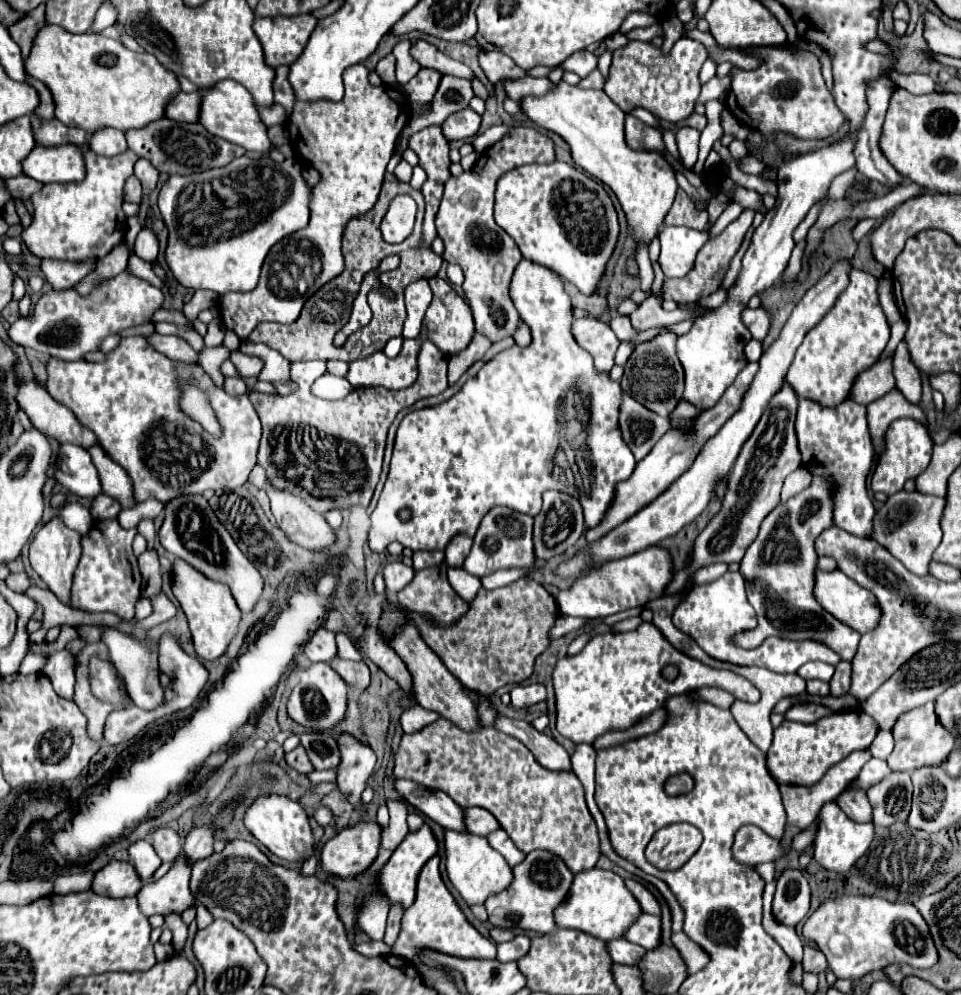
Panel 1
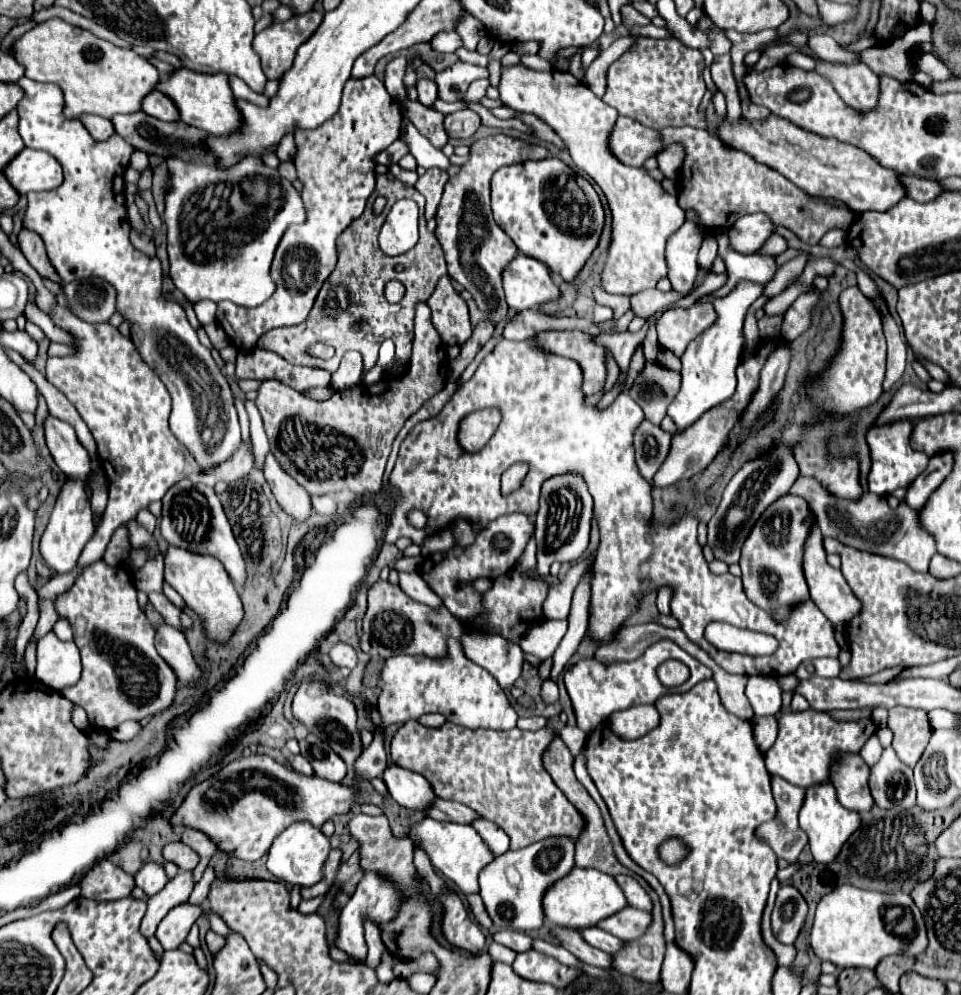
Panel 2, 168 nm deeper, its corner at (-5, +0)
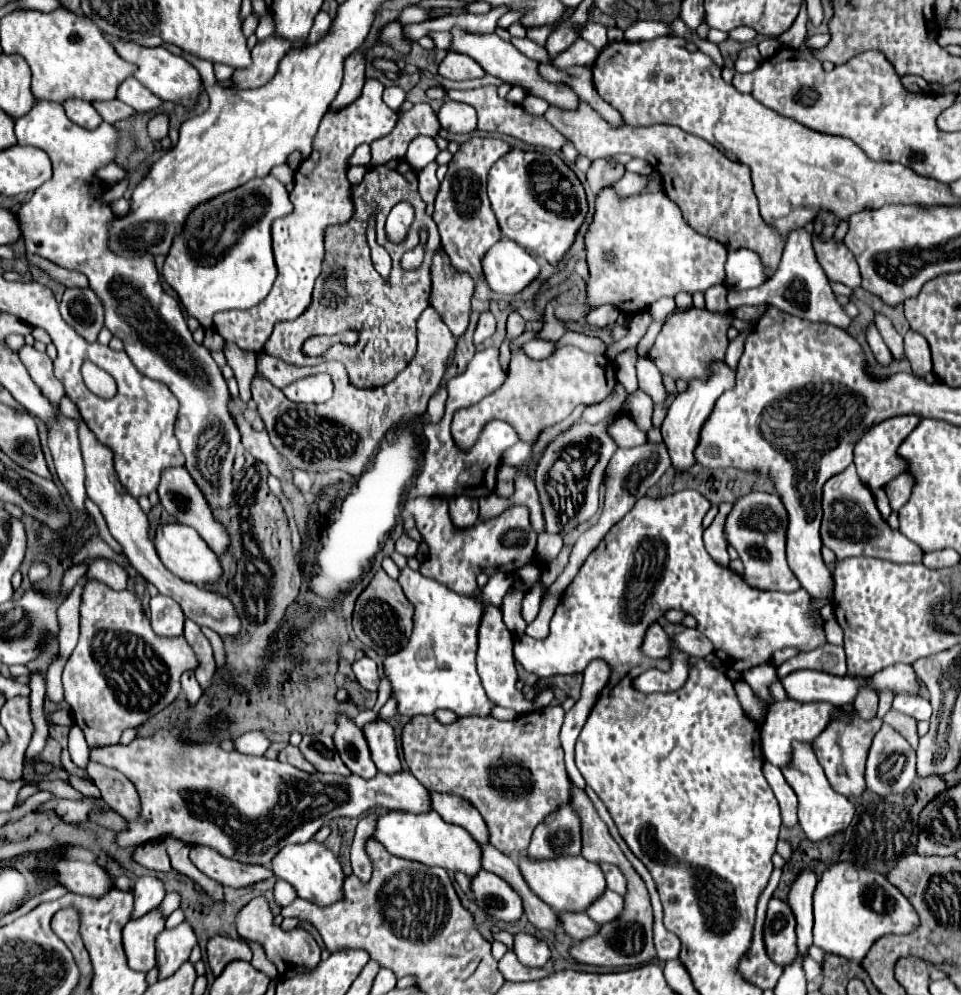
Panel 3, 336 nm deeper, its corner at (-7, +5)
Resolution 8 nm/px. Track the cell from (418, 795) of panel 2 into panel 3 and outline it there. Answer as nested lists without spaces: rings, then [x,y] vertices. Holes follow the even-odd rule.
[[[373,719],[371,723],[363,725],[363,733],[377,769],[385,775],[401,773],[401,761],[397,755],[393,727],[383,719]]]

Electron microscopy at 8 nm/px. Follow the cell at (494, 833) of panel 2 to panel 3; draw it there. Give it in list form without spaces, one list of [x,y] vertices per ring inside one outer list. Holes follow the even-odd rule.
[[[431,791],[431,797],[435,797],[435,811],[447,823],[461,825],[463,829],[467,829],[467,833],[471,833],[471,837],[475,837],[475,841],[487,843],[487,825],[481,819],[479,811],[467,799],[439,791]]]

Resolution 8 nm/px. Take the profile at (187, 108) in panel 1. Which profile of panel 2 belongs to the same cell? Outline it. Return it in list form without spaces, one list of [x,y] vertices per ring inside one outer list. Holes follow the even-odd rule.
[[[153,90],[151,94],[145,96],[143,110],[149,116],[155,116],[155,118],[165,120],[165,122],[177,122],[177,120],[181,120],[181,114],[177,112],[175,102],[167,94],[161,94],[159,90]]]

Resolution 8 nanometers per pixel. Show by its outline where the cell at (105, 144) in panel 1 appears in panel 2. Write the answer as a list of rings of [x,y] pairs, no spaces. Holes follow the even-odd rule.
[[[83,116],[81,122],[83,122],[83,126],[89,130],[89,134],[91,134],[95,140],[101,140],[101,142],[103,142],[103,140],[109,140],[109,136],[115,134],[111,120],[97,118],[97,116]]]

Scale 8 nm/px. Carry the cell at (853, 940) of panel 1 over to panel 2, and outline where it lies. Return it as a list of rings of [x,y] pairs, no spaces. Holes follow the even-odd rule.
[[[845,884],[819,900],[809,946],[819,960],[831,962],[841,970],[849,966],[875,968],[885,956],[923,954],[927,950],[927,928],[911,896],[881,894]]]

